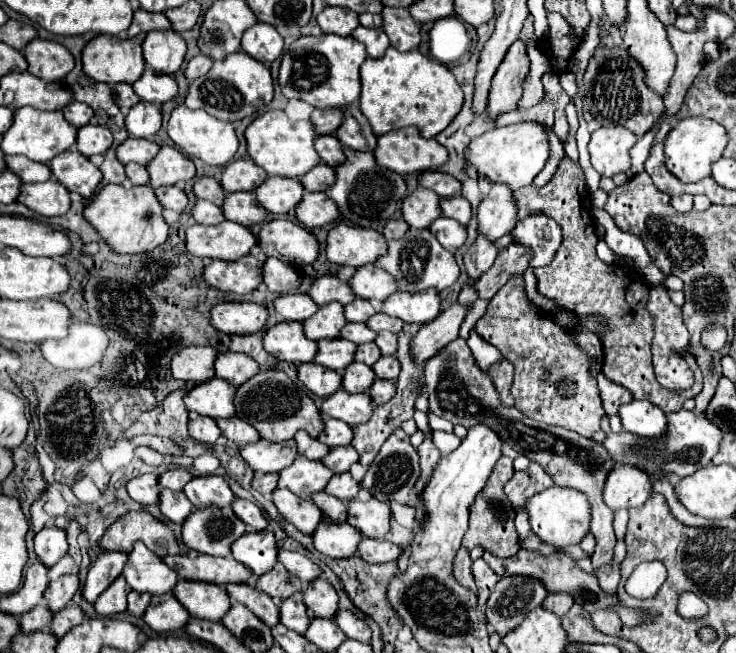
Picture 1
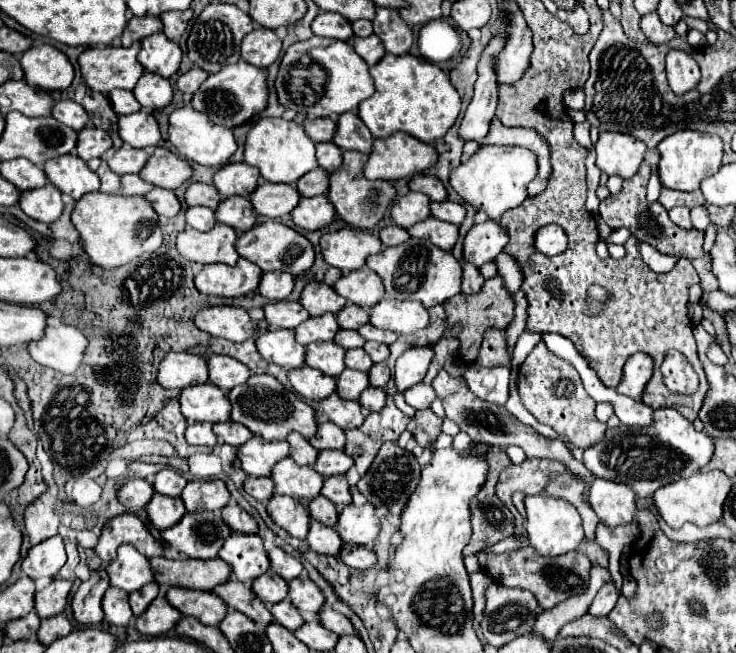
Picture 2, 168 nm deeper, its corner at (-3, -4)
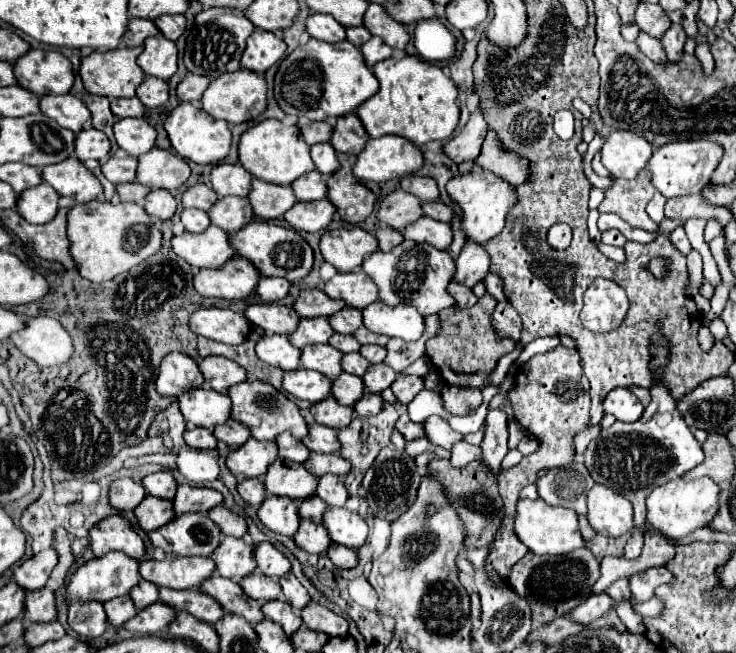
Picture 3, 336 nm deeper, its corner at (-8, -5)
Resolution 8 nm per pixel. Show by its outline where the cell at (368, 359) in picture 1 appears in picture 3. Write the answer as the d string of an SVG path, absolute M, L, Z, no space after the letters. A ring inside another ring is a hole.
M352 352L352 354L344 354L342 358L342 368L344 372L356 374L356 376L364 376L364 372L368 370L368 360L364 360L364 356L360 356L360 352Z

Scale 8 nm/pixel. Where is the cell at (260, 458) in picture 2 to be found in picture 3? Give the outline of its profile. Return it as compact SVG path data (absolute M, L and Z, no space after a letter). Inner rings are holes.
M250 438L246 444L230 452L226 464L238 480L246 478L258 478L268 472L268 466L272 460L278 458L278 448L276 442L260 442L256 438Z

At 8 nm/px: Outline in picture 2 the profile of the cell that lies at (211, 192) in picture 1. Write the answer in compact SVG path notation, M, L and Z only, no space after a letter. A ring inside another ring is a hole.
M191 183L185 191L185 203L189 207L205 205L209 209L215 209L219 205L219 201L221 201L219 193L215 191L213 185L207 185L207 183Z

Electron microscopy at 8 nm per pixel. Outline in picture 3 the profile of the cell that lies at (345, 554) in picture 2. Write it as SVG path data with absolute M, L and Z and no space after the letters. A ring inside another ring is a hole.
M332 544L328 548L328 558L342 570L358 566L358 552L352 548L344 548L342 544Z

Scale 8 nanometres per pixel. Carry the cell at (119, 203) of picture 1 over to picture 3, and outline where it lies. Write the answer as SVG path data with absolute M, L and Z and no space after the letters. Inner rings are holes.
M92 200L88 204L78 204L68 212L68 238L80 276L92 282L106 282L158 252L162 232L136 202L110 204Z

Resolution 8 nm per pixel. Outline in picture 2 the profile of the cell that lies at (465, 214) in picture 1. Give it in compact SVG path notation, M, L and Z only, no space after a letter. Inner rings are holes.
M441 201L441 203L431 203L431 215L441 219L441 221L447 221L447 223L455 223L455 225L461 225L463 219L465 219L465 209L457 203L451 203L451 201Z

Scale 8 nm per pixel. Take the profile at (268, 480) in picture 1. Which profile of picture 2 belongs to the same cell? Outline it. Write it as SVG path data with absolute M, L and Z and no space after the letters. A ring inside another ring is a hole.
M247 477L243 489L261 503L267 503L273 495L273 483L271 483L269 477L259 477L259 479L257 477Z

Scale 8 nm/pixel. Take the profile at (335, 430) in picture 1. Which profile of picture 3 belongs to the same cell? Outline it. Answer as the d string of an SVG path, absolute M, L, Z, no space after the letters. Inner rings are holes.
M316 422L310 424L308 436L302 440L312 452L324 452L324 454L338 454L340 452L340 440L336 430L328 426L318 426Z

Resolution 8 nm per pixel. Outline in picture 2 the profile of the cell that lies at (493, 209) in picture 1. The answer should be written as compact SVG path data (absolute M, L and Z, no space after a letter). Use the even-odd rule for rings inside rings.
M483 221L473 225L463 241L463 259L481 267L487 261L493 261L503 247L507 245L507 233L499 227L499 223Z

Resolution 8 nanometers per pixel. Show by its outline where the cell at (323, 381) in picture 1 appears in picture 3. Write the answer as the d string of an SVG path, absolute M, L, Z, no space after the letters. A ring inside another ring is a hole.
M306 368L284 372L284 390L294 398L308 400L312 404L328 398L332 392L332 380L320 376L320 372L312 372Z

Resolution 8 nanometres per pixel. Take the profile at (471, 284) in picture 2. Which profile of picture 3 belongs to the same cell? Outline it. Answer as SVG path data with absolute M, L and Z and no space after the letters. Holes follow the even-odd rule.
M450 284L448 286L448 292L456 298L456 306L458 308L468 308L468 306L472 306L472 304L476 304L476 296L474 296L474 292L472 292L472 288L464 288L464 284Z

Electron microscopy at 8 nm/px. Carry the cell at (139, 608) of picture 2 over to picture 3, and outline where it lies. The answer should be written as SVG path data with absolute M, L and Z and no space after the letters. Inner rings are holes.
M142 578L142 580L138 582L138 586L130 590L130 596L132 596L132 600L134 600L134 606L136 606L138 610L142 610L142 608L158 602L158 588L156 588L154 584L148 584L148 580Z

